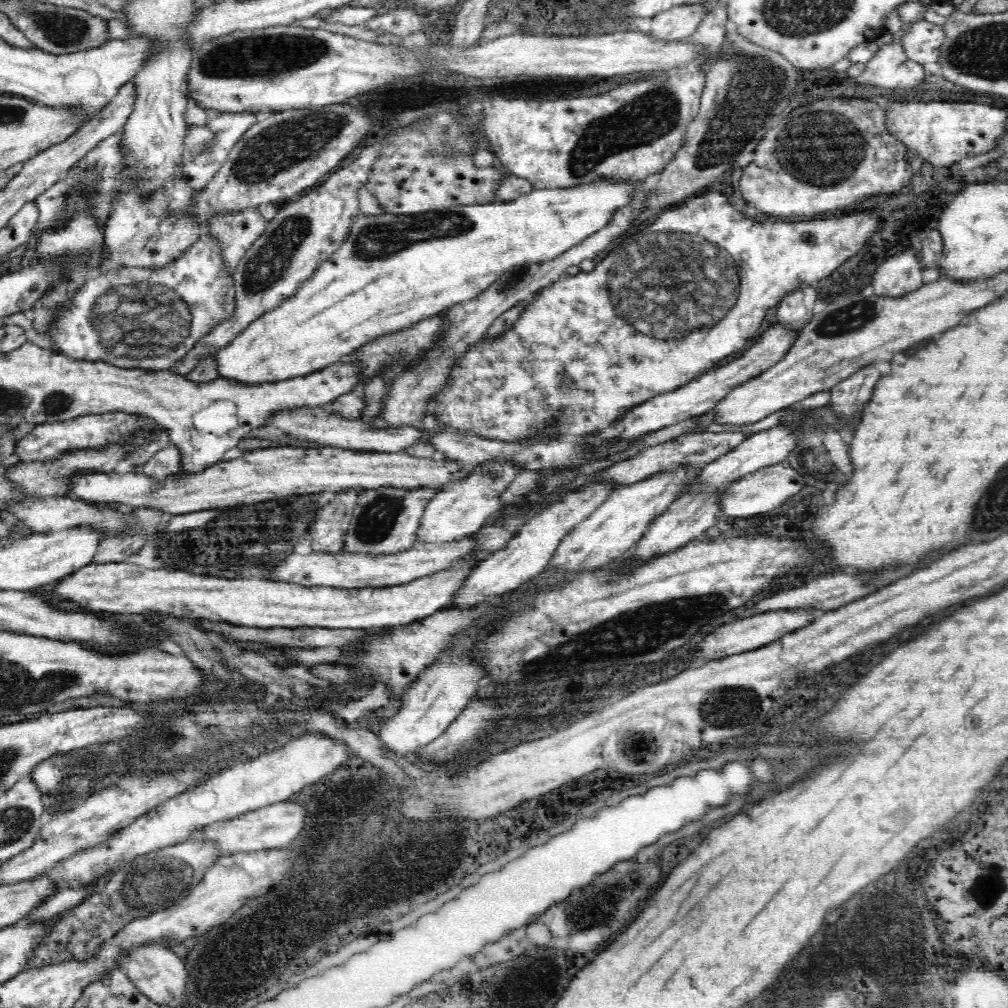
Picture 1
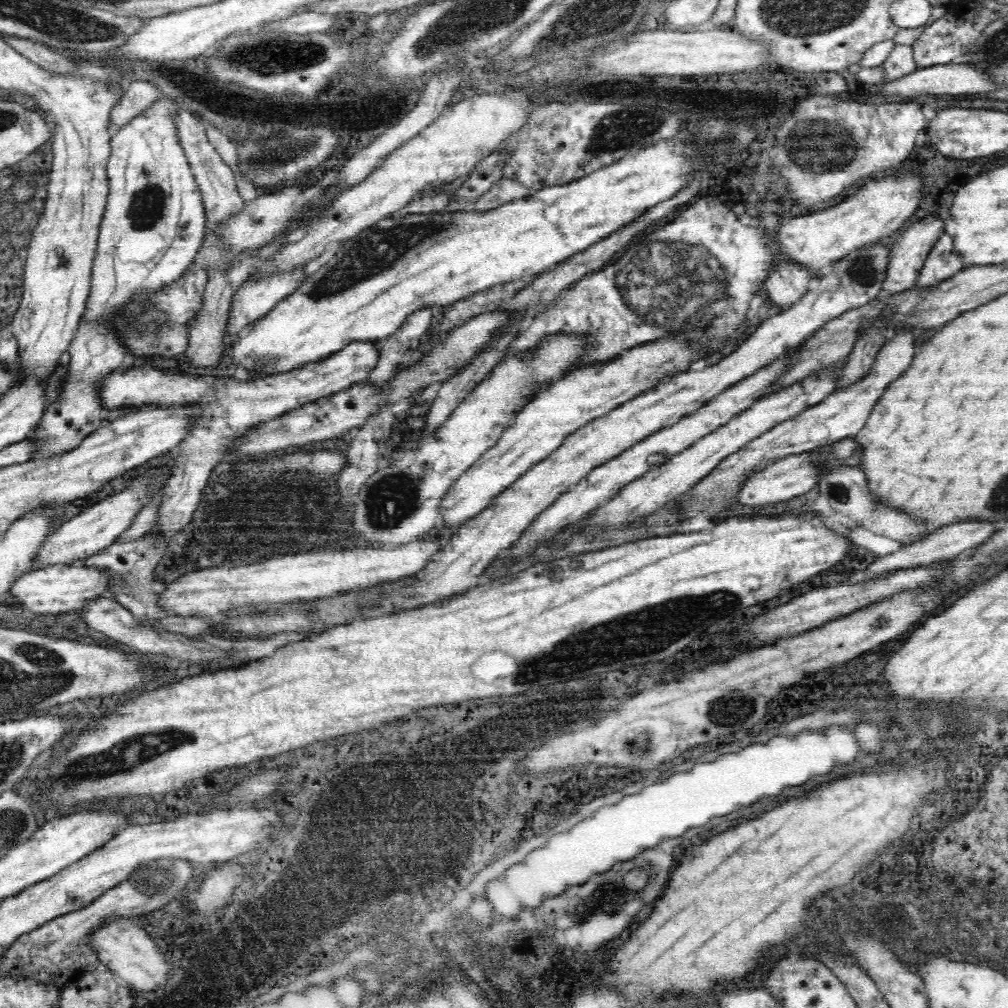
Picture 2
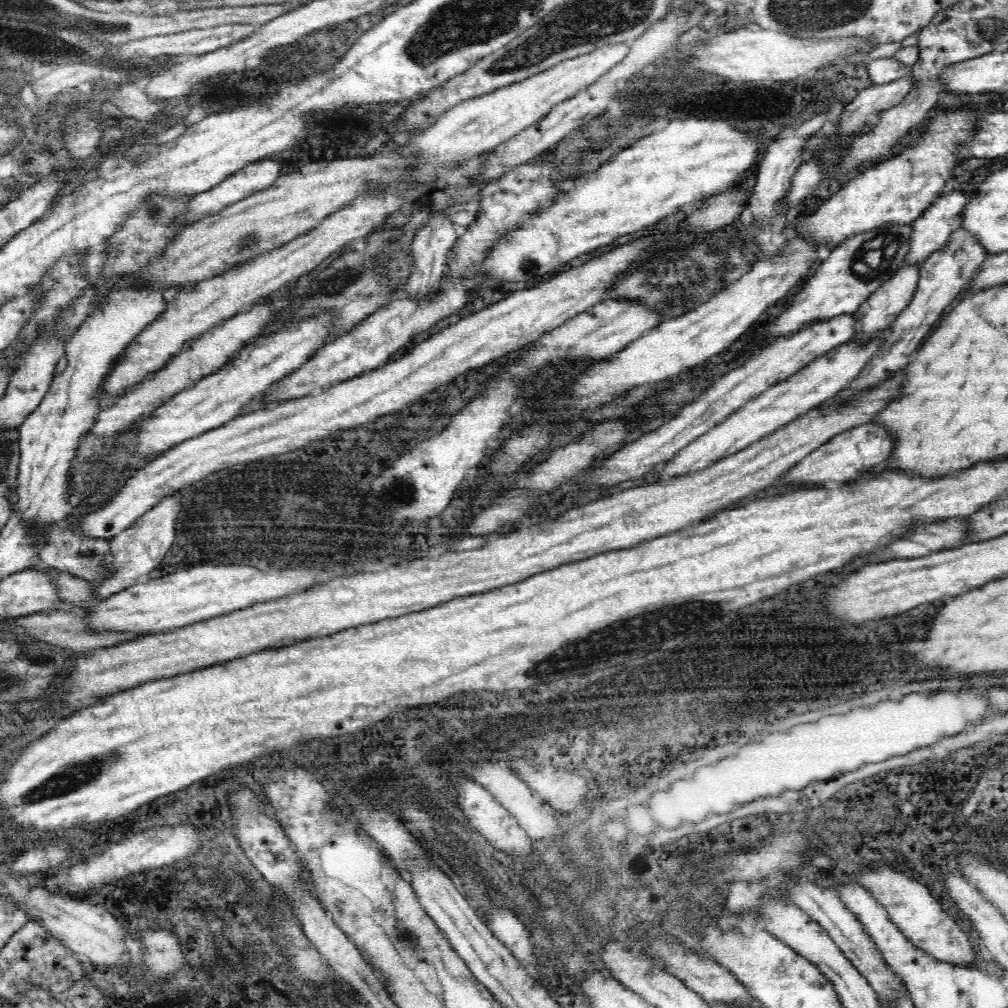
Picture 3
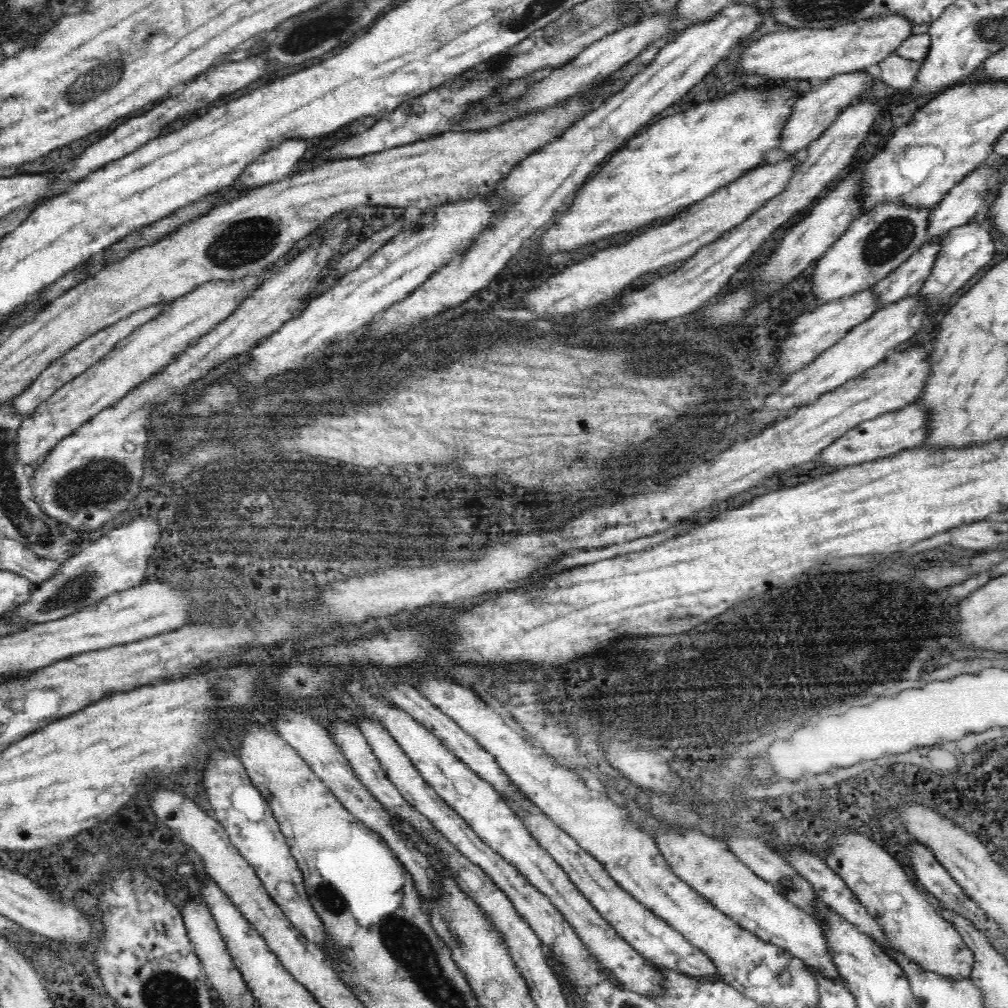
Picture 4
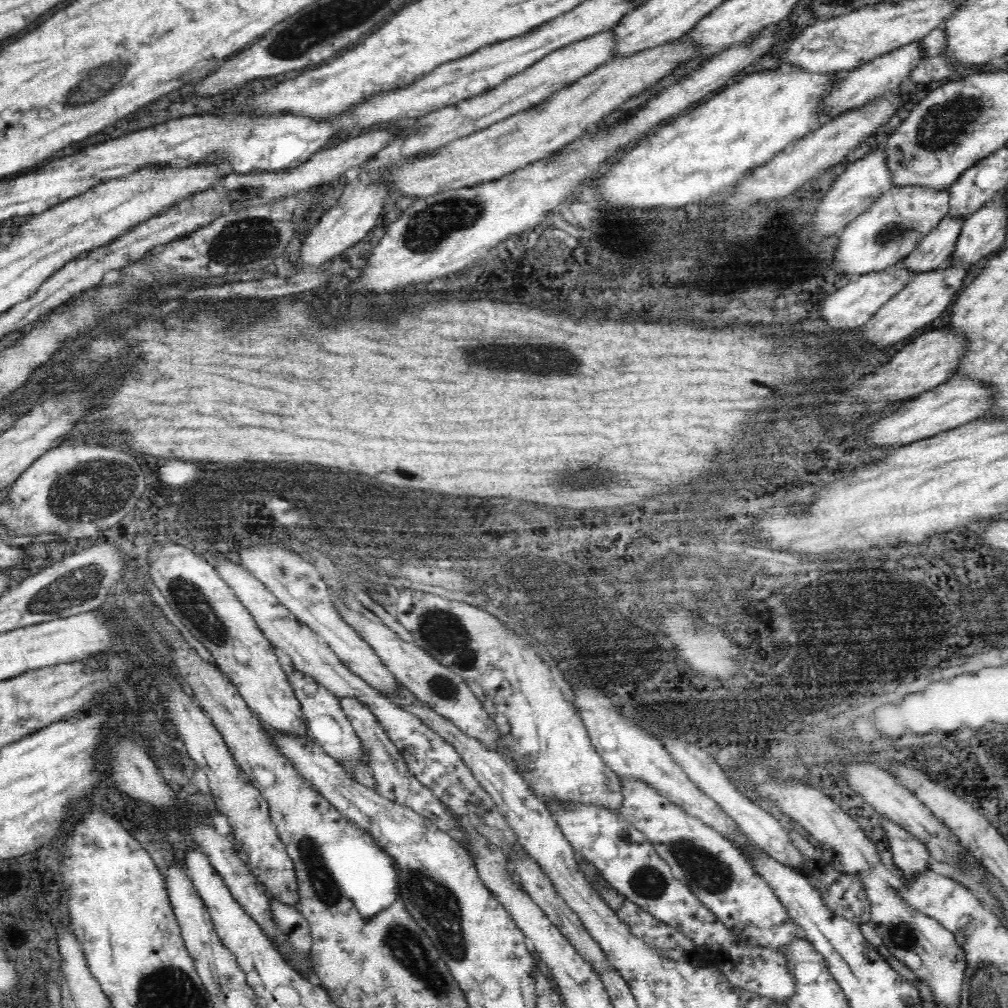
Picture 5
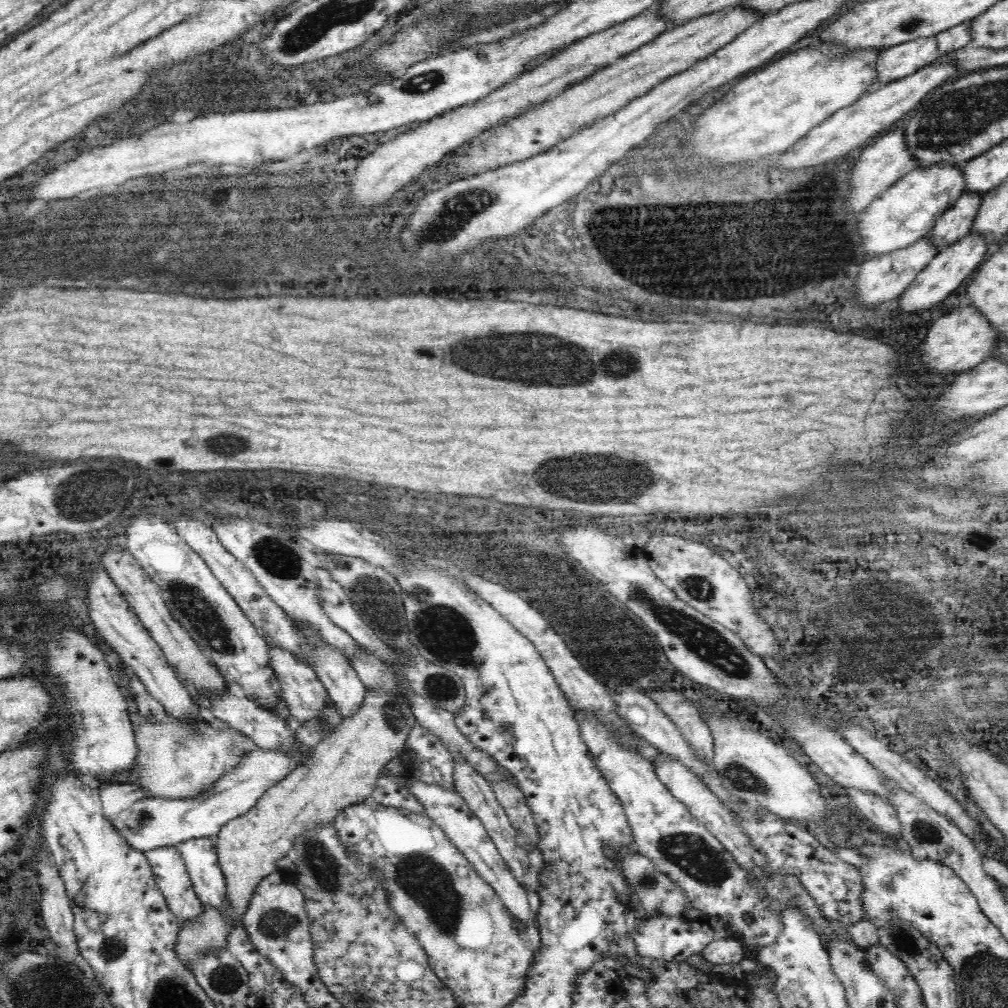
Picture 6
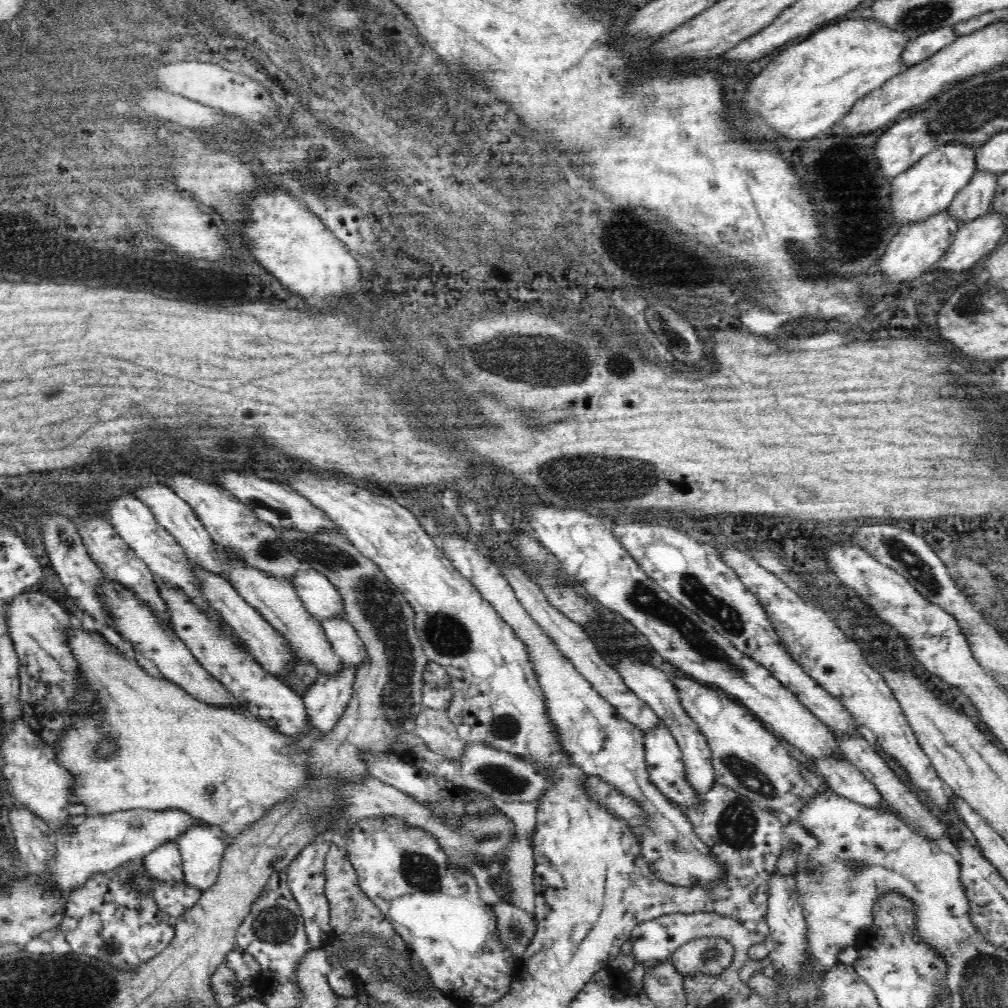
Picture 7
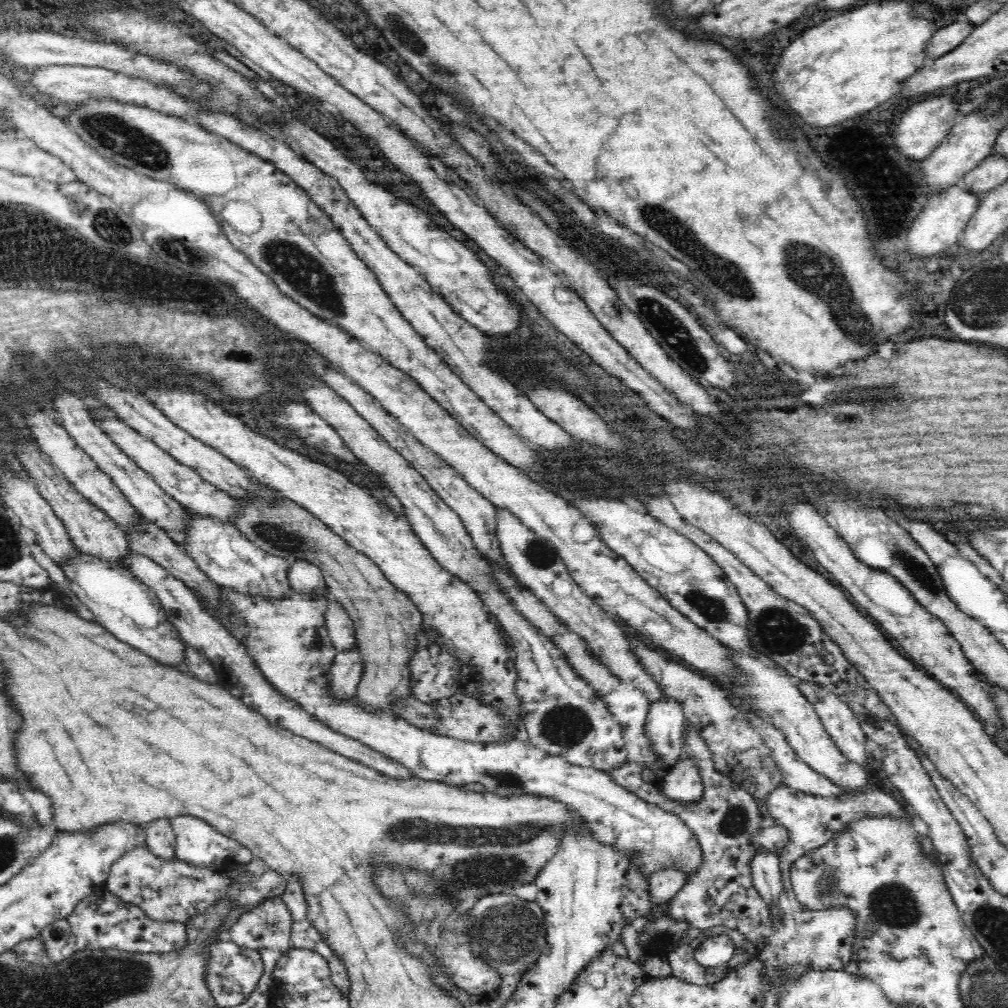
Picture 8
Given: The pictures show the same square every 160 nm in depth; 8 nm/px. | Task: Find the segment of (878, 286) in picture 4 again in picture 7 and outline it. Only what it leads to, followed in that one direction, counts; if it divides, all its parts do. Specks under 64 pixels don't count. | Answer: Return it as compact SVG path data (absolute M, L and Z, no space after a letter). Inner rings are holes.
M976 170L972 177L947 208L956 217L959 227L992 209L1000 175L992 170Z

